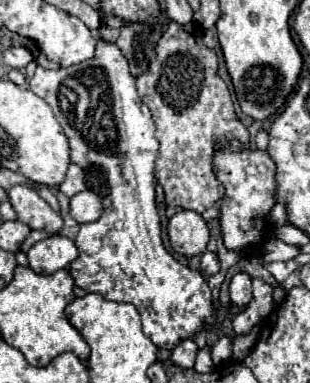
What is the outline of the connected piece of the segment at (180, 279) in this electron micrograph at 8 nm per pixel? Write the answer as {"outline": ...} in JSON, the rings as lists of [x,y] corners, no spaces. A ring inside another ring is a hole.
{"outline":[[[97,41],[95,55],[79,65],[61,67],[57,71],[49,71],[37,67],[35,75],[27,79],[27,87],[45,99],[55,119],[61,123],[69,147],[71,147],[71,163],[85,165],[101,165],[107,173],[111,207],[103,211],[103,215],[93,223],[83,223],[75,245],[79,249],[79,257],[69,265],[69,273],[81,289],[89,293],[101,293],[107,301],[133,303],[143,319],[143,333],[159,347],[173,349],[181,337],[193,337],[203,325],[213,323],[215,309],[211,305],[211,289],[201,273],[181,265],[161,243],[161,223],[155,207],[155,157],[159,151],[159,143],[155,139],[155,123],[151,119],[149,107],[141,101],[135,89],[135,79],[129,73],[129,63],[121,57],[121,51],[115,43]]]}

